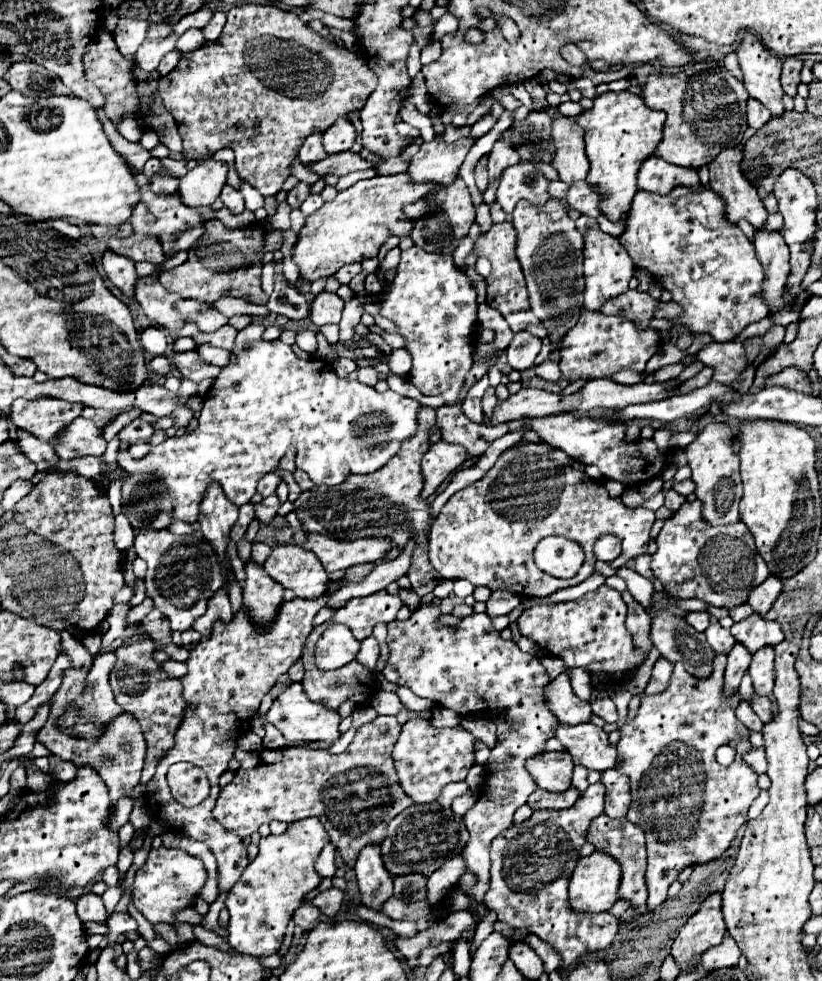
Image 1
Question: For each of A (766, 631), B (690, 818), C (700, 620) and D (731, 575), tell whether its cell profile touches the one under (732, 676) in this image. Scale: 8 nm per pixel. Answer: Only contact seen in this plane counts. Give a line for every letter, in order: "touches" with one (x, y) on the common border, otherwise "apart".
A: touches (745, 647)
B: touches (724, 680)
C: apart
D: apart

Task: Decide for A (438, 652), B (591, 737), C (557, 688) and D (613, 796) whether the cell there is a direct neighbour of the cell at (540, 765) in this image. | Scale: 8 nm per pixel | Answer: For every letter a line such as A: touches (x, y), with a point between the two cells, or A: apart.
A: touches (527, 770)
B: touches (570, 755)
C: apart
D: apart

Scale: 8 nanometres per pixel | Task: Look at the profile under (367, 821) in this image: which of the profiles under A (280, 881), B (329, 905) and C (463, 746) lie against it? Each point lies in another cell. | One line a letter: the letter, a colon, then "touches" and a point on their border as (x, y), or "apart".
A: touches (319, 821)
B: apart
C: touches (395, 768)

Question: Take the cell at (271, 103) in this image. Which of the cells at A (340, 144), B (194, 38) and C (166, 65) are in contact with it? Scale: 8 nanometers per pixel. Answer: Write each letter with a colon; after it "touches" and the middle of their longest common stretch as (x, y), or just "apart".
A: touches (335, 121)
B: touches (195, 49)
C: touches (173, 68)

